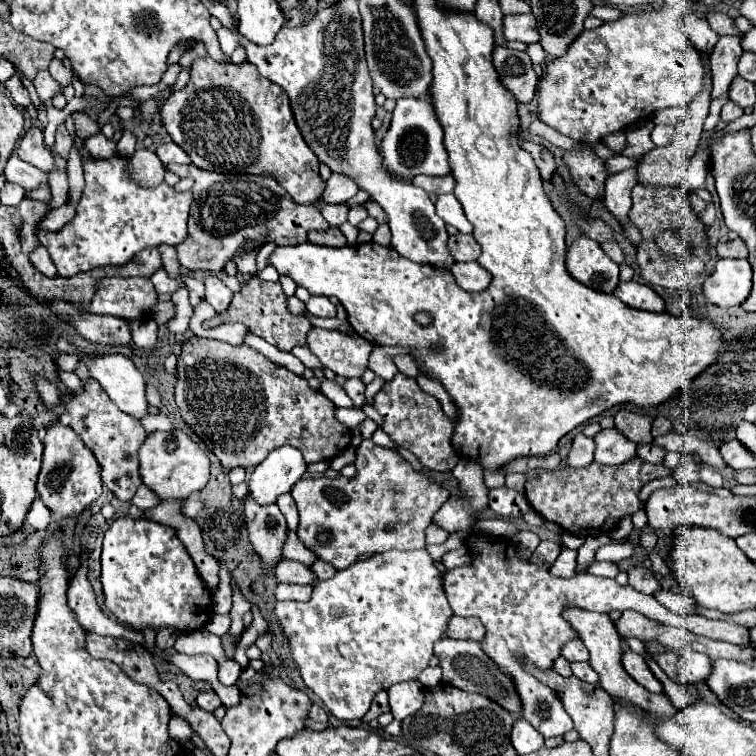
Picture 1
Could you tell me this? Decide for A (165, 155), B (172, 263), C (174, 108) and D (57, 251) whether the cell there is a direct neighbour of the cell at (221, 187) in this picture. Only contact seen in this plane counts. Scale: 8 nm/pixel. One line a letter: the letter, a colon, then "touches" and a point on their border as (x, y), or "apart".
A: touches (178, 163)
B: touches (177, 256)
C: touches (256, 175)
D: touches (188, 218)

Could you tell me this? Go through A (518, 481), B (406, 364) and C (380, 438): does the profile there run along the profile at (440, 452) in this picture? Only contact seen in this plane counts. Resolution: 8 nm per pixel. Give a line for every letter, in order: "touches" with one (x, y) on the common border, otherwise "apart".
A: apart
B: touches (407, 375)
C: touches (389, 437)

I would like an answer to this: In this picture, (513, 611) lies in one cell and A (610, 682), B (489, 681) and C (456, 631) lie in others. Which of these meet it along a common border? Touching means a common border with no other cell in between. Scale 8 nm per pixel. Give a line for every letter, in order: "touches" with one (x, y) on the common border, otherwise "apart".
A: touches (579, 607)
B: touches (505, 673)
C: touches (478, 620)

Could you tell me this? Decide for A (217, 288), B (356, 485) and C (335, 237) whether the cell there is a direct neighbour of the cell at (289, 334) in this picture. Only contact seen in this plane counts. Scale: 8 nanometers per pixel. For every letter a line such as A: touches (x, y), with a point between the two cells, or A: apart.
A: touches (227, 306)
B: apart
C: apart

